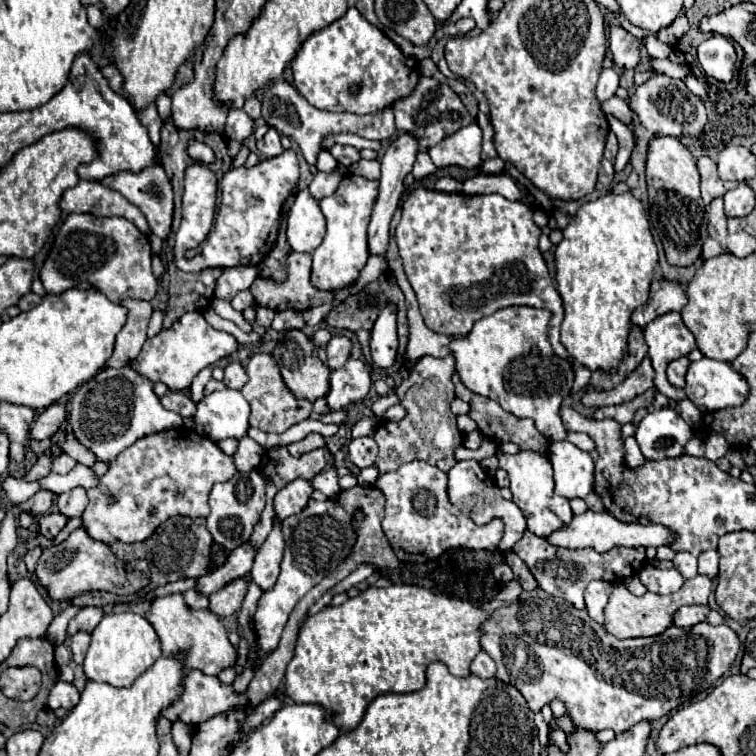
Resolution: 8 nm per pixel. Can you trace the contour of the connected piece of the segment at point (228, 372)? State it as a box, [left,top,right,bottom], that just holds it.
[222,363,248,389]

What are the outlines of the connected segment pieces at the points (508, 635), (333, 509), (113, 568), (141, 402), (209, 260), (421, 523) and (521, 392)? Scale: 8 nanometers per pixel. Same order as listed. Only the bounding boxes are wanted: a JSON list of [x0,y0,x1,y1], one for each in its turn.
[[482,597,740,733],[254,499,356,653],[34,527,150,603],[68,365,182,463],[176,149,298,273],[376,461,504,561],[450,307,574,441]]

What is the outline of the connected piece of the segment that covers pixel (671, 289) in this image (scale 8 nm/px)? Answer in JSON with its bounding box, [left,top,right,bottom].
[632,277,688,327]

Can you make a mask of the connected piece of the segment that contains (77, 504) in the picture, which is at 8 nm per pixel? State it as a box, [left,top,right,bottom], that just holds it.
[58,487,88,517]

